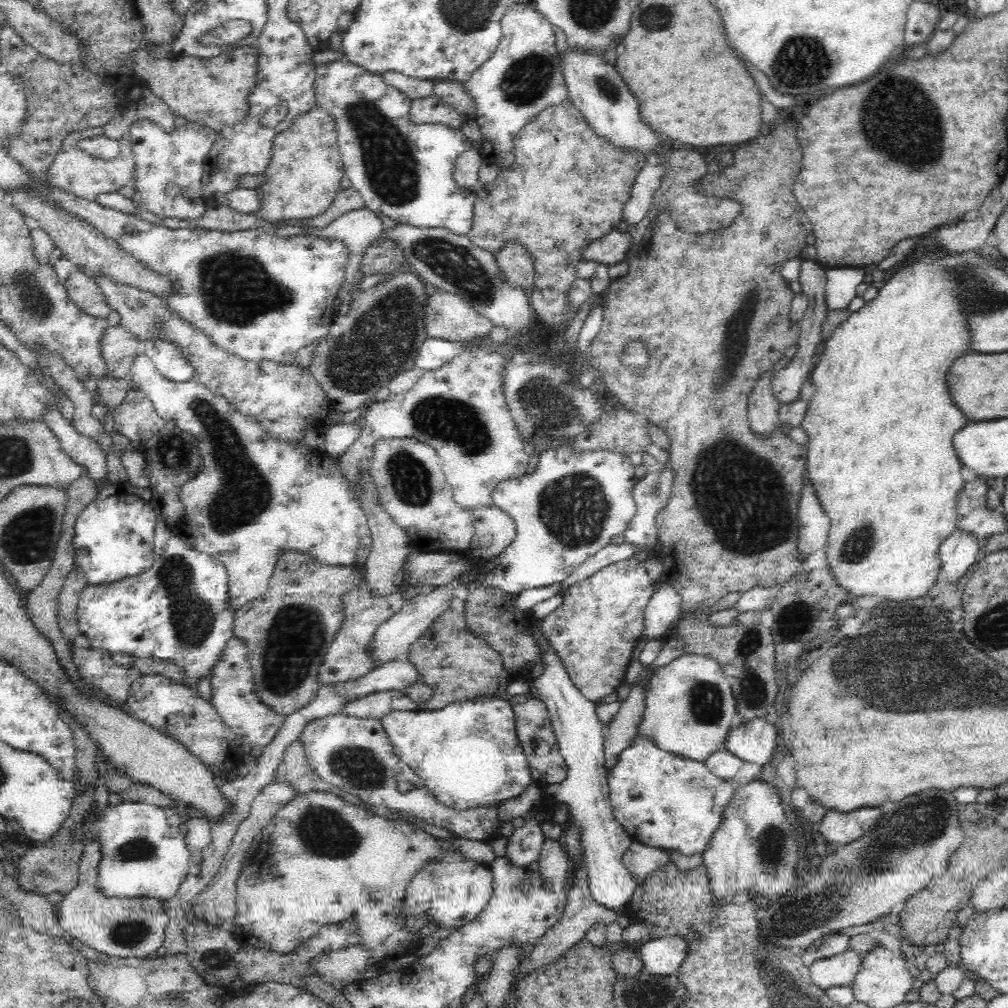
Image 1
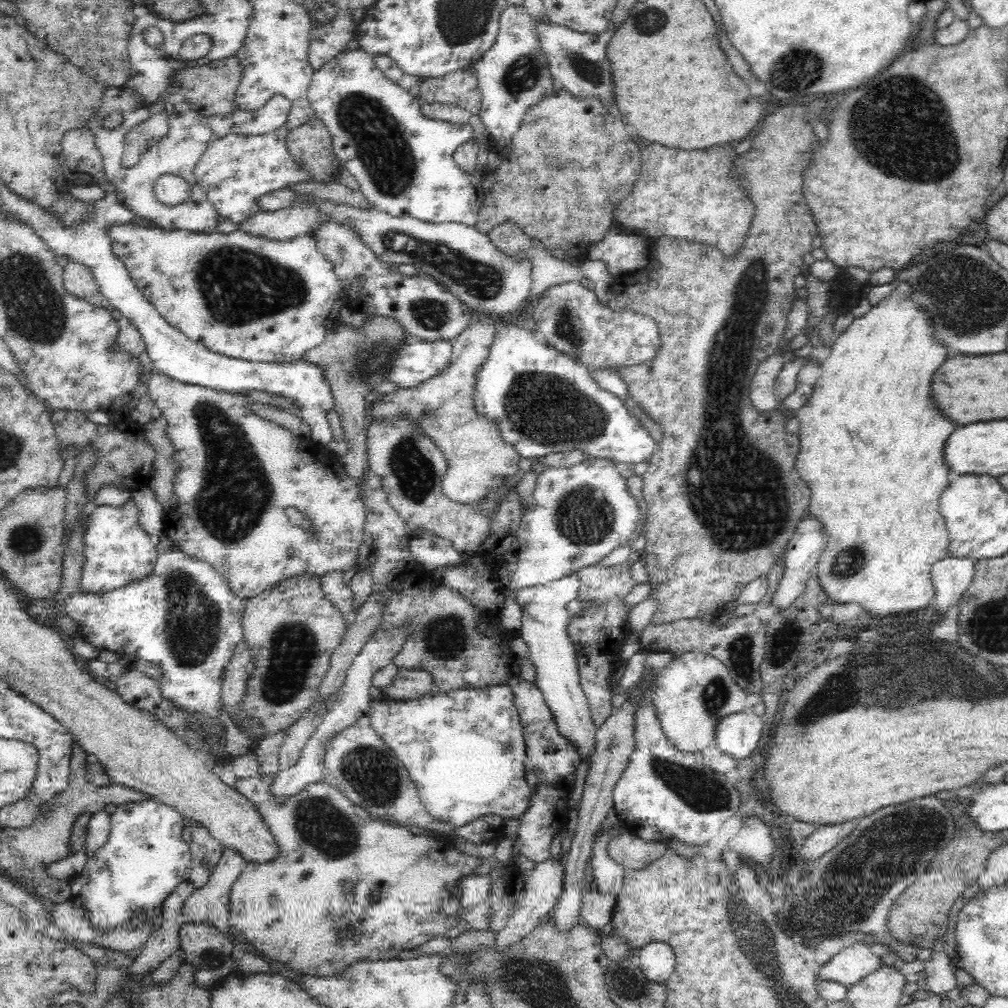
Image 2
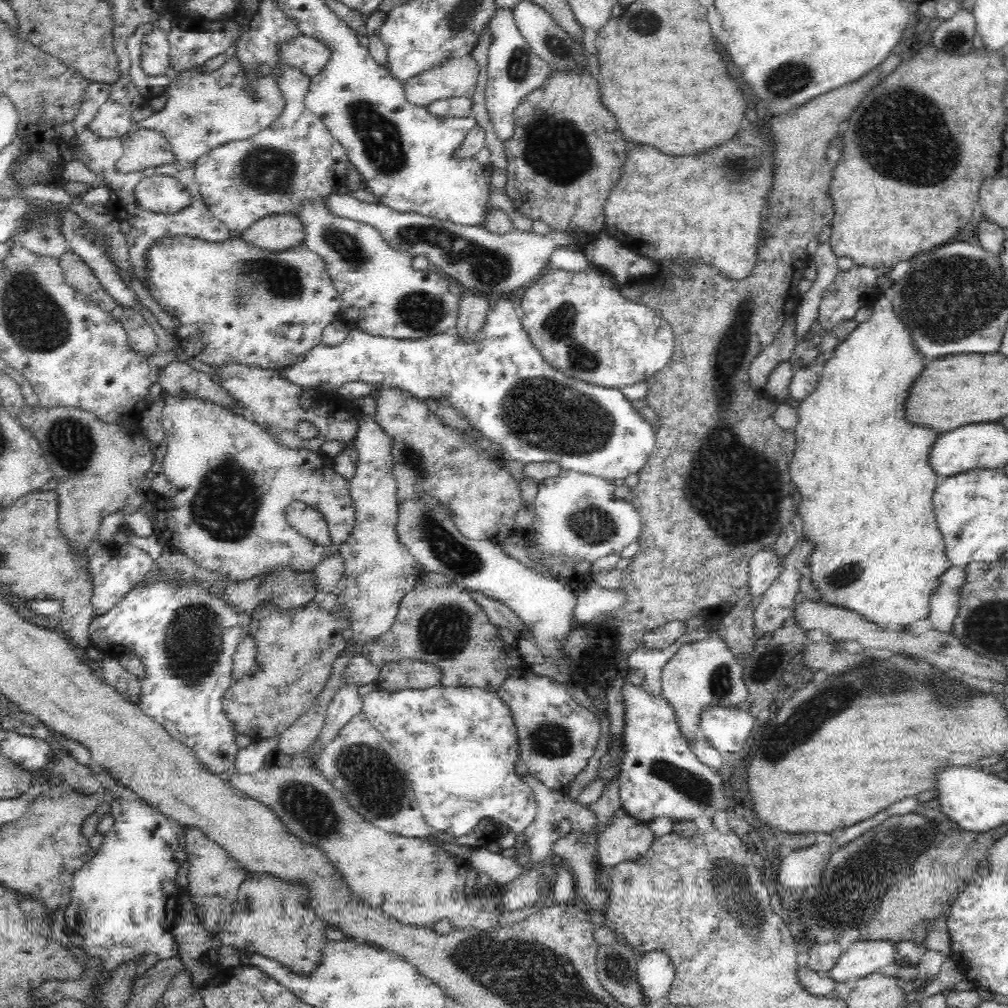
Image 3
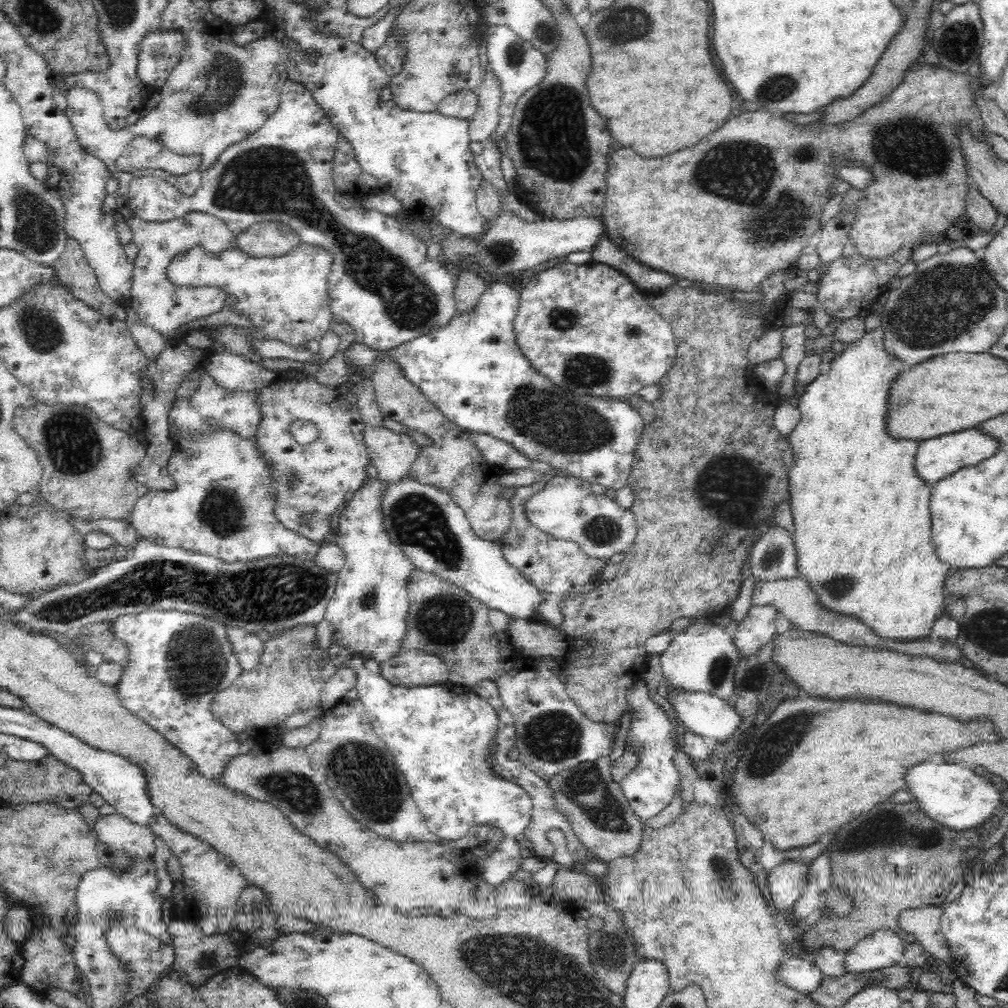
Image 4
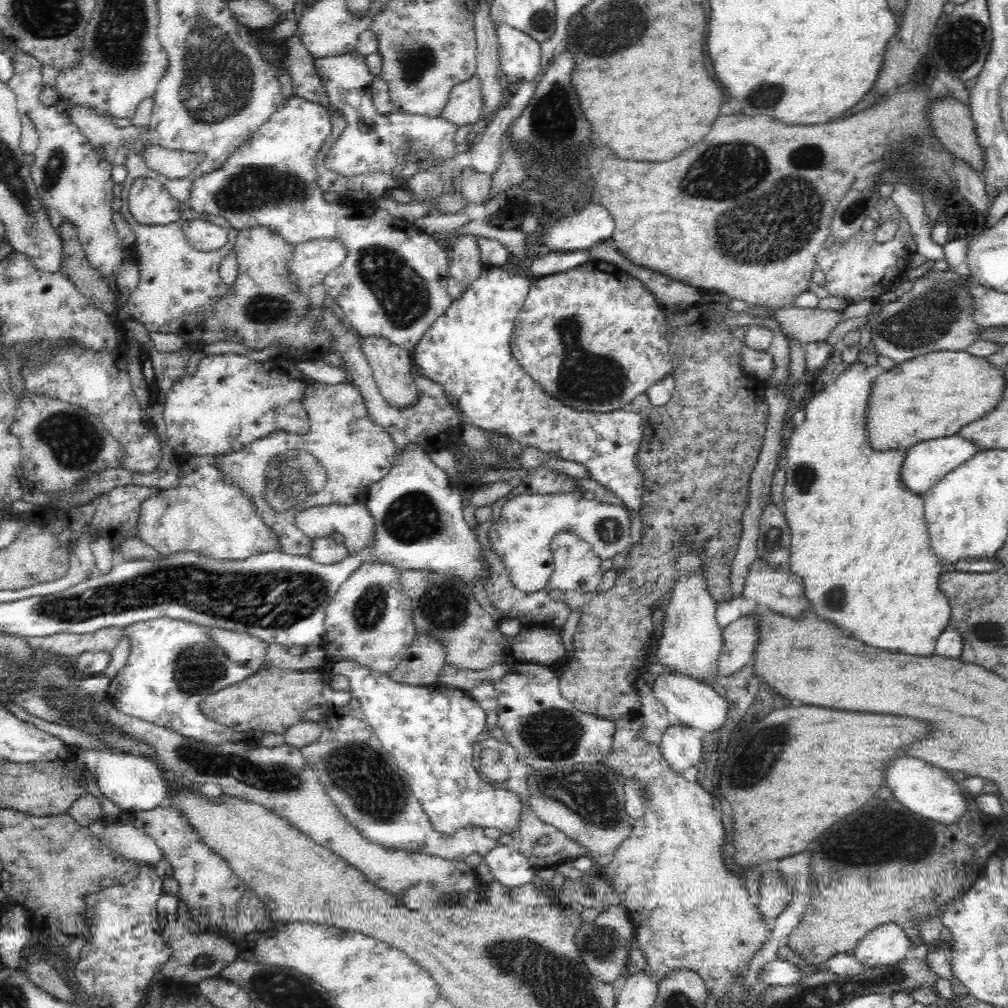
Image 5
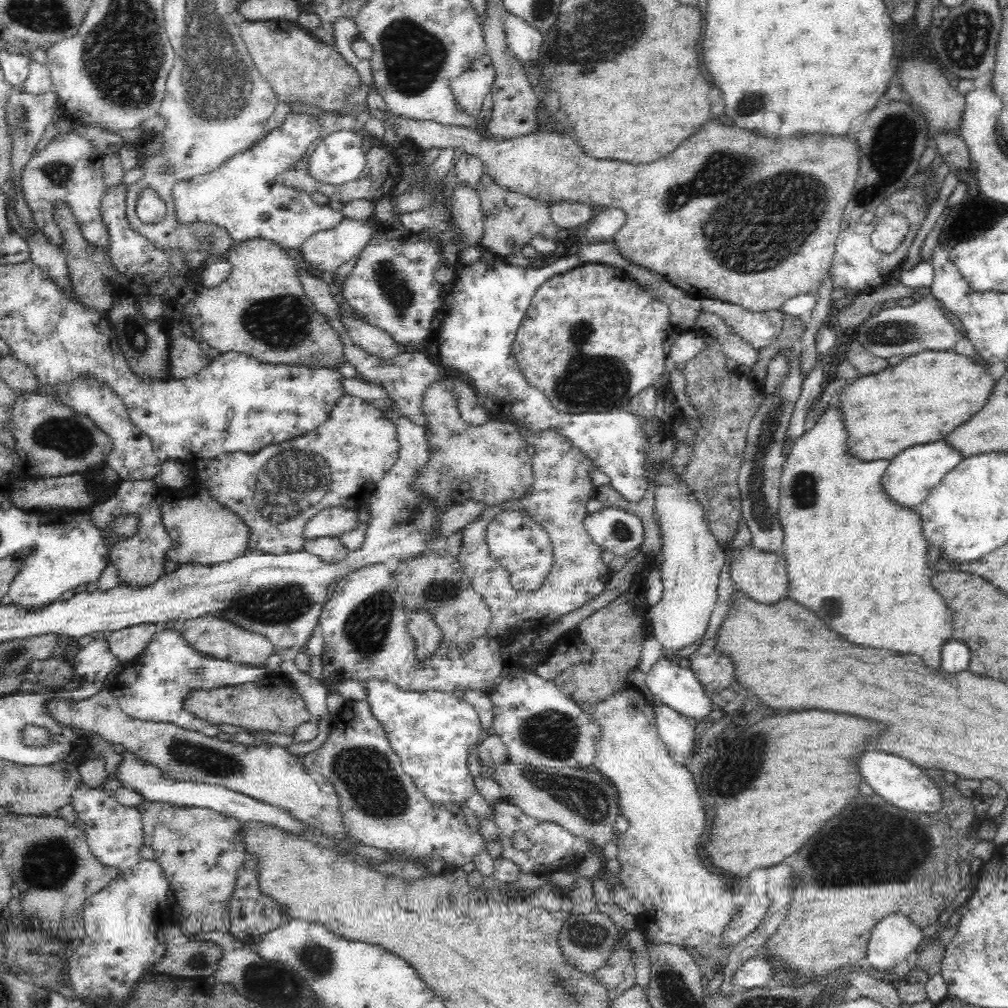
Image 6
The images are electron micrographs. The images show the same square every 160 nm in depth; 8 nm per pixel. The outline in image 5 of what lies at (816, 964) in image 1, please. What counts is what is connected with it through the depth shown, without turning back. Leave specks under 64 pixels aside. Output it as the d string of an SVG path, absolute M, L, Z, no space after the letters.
M898 923L873 928L854 948L854 956L866 968L889 966L904 959L910 950L910 937Z

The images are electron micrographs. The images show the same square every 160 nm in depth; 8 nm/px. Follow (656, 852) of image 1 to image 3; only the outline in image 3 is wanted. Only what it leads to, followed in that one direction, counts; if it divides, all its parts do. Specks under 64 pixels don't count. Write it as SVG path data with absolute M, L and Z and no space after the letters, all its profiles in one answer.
M622 807L612 812L604 828L597 822L592 832L596 835L596 856L605 870L620 861L638 860L655 838L644 821L632 818Z

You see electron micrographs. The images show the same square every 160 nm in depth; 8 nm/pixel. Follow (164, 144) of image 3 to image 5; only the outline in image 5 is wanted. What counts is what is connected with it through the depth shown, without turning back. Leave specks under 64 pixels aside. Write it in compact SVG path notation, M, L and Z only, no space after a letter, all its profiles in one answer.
M160 146L149 147L144 153L144 160L149 169L170 180L178 180L194 172L202 157L201 154L170 150Z

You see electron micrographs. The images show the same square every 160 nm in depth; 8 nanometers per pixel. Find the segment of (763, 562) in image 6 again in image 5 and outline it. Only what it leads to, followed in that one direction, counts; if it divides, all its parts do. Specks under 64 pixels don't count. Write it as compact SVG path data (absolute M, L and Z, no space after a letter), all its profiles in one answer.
M758 556L747 566L742 595L745 599L754 600L760 608L770 609L791 617L797 617L809 608L804 596L802 579L789 571L788 564L776 565Z

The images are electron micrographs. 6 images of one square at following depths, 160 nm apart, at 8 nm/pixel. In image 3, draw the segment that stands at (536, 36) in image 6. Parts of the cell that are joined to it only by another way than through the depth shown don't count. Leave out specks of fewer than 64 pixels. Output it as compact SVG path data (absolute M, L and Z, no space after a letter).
M497 9L488 22L491 32L491 43L487 54L487 82L485 88L485 105L488 110L490 124L494 127L497 137L506 142L515 129L513 117L520 101L532 91L539 89L550 76L552 68L542 60L520 34L513 21L512 10Z

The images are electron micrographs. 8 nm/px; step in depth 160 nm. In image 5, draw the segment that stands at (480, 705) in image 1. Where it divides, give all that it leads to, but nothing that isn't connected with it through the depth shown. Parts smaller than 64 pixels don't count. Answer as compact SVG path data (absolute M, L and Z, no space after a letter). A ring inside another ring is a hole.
M350 661L326 669L328 675L348 677L350 691L359 701L364 717L380 739L382 747L394 756L408 775L413 795L432 821L433 828L452 834L464 826L495 828L511 834L518 828L522 794L494 788L484 783L473 766L476 736L486 730L484 710L462 690L439 686L400 684L387 673L364 668ZM498 842L496 848L492 848L484 862L493 876L494 882L513 888L526 884L534 878L535 870L530 866L529 860L518 852L514 845L504 845Z

